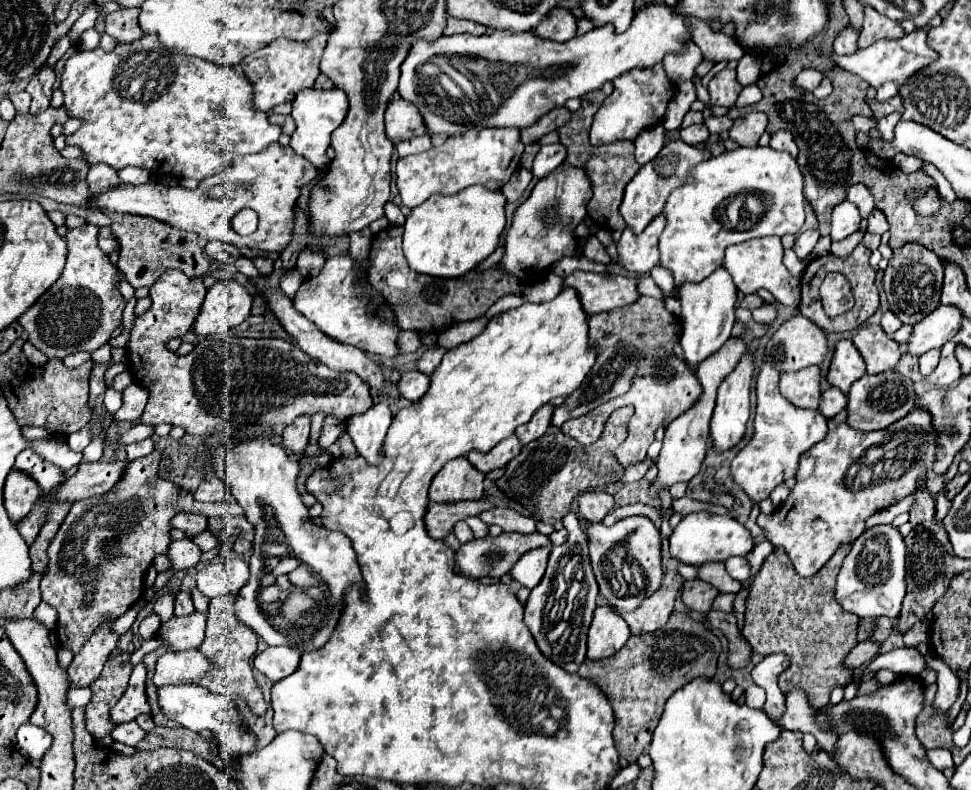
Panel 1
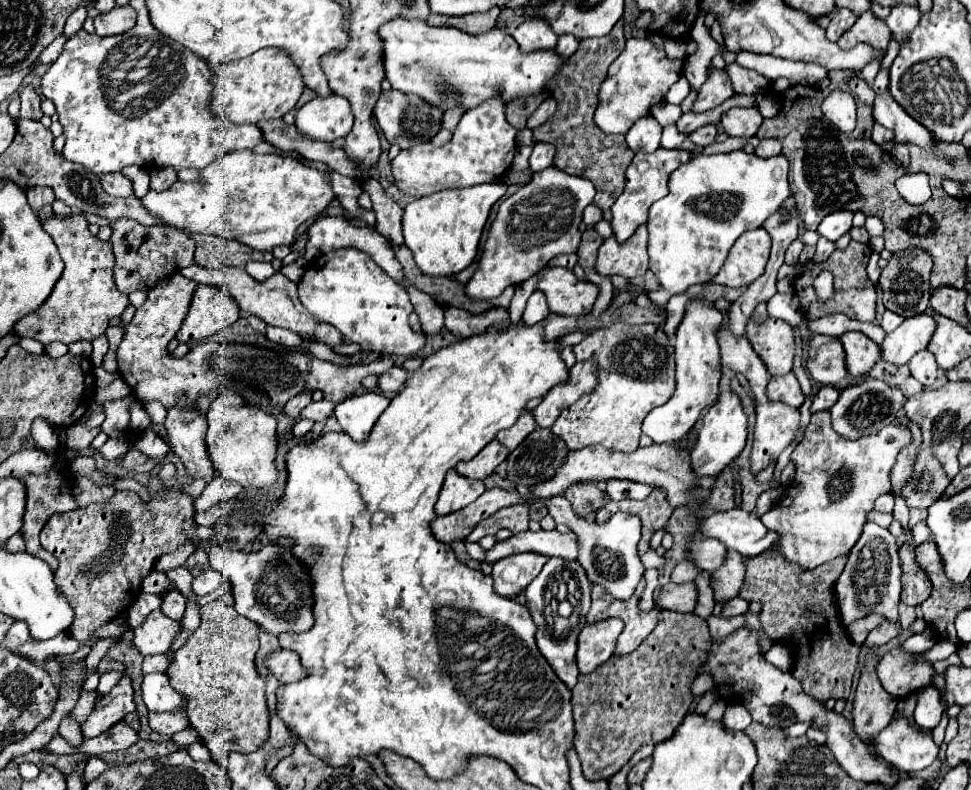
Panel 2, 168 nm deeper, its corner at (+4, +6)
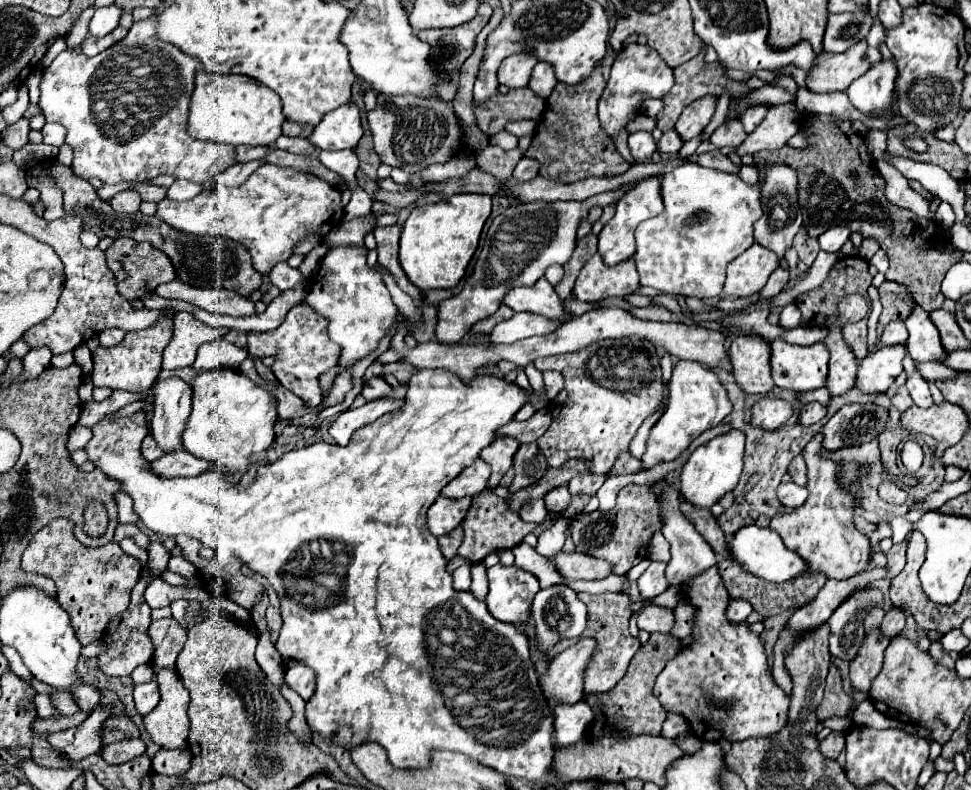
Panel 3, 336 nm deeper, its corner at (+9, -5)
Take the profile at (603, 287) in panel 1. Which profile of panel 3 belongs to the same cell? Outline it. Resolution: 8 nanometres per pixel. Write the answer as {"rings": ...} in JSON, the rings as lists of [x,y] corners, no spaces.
{"rings":[[[540,278],[534,286],[516,286],[508,290],[502,304],[514,312],[532,312],[544,318],[564,318],[562,302],[546,278]]]}

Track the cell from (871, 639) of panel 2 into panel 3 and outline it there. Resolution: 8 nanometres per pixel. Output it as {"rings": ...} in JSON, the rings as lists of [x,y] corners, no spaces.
{"rings":[[[894,606],[892,610],[886,612],[884,620],[882,620],[882,626],[880,630],[884,630],[884,634],[888,638],[894,638],[896,634],[900,634],[904,630],[904,624],[906,624],[906,616],[904,616],[904,608],[898,608]]]}

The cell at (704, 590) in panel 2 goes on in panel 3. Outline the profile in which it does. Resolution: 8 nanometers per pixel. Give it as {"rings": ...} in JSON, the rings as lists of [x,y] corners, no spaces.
{"rings":[[[680,600],[678,606],[674,608],[674,628],[670,630],[670,636],[674,634],[678,640],[684,640],[690,636],[692,630],[692,606],[688,606],[688,602]]]}

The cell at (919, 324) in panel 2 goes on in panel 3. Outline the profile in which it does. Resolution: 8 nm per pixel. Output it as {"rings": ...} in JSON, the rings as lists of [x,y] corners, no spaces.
{"rings":[[[882,346],[876,352],[870,352],[864,360],[860,360],[856,370],[856,388],[864,394],[882,394],[888,392],[888,388],[894,384],[896,376],[904,370],[902,358],[904,358],[906,346]]]}

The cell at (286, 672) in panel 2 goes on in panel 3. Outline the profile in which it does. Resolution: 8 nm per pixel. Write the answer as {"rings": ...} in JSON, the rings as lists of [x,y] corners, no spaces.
{"rings":[[[296,664],[286,670],[286,682],[294,692],[298,692],[308,702],[316,688],[316,674],[312,668],[304,664]]]}

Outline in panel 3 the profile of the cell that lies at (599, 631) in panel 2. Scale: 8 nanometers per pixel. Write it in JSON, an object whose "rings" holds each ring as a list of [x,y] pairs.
{"rings":[[[582,638],[578,644],[560,652],[548,664],[548,670],[540,676],[540,688],[548,700],[550,710],[558,704],[576,704],[584,694],[584,666],[596,650],[592,638]]]}

